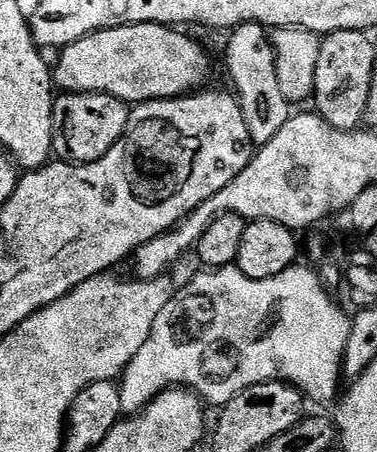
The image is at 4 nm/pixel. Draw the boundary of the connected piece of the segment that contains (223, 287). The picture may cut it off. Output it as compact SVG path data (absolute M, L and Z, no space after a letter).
M235 266L202 270L189 285L176 289L171 298L171 302L167 302L167 306L163 306L162 312L155 318L155 322L151 326L151 334L147 334L147 342L143 342L143 347L139 349L139 354L135 354L135 358L131 358L131 362L125 367L124 372L122 372L119 377L122 413L132 414L141 411L141 409L144 408L146 404L151 403L160 392L174 386L184 386L188 389L192 389L193 392L209 406L210 404L223 406L227 402L231 402L231 398L235 394L247 390L247 386L255 386L264 380L283 380L295 384L308 399L309 396L313 400L331 399L333 391L337 388L337 383L342 383L343 380L341 359L345 353L345 343L349 337L349 324L343 322L343 324L337 324L333 328L333 320L343 319L345 316L344 310L329 297L330 289L321 276L318 275L318 273L316 276L309 268L301 267L302 266L294 266L283 270L283 274L275 274L271 278L263 278L262 280L247 278L247 274L243 274Z

